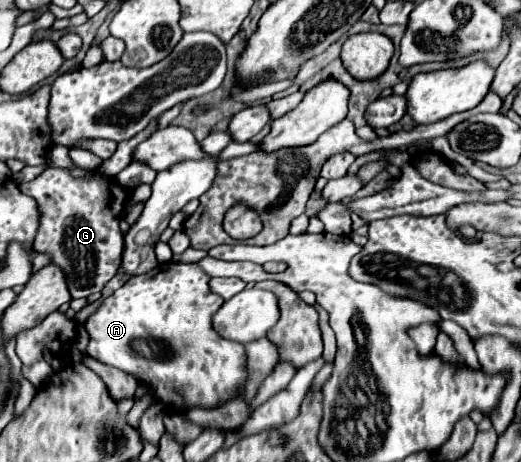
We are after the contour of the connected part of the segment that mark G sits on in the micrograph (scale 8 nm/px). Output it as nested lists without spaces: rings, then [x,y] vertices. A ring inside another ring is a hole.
[[[48,167],[34,181],[22,183],[20,189],[34,197],[40,209],[40,227],[34,239],[36,251],[48,253],[50,259],[64,269],[74,299],[100,293],[122,263],[124,237],[118,223],[126,207],[124,201],[128,201],[130,195],[128,189],[114,179],[72,179],[68,171],[56,167]]]

